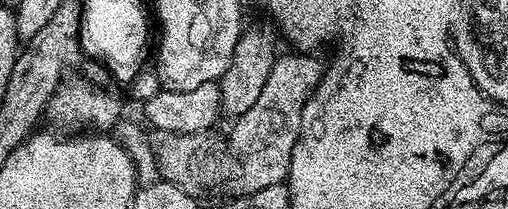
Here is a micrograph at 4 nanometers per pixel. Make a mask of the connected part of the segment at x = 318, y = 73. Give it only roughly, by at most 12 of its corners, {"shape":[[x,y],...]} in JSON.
{"shape":[[277,55],[226,136],[241,193],[284,184],[325,65]]}

